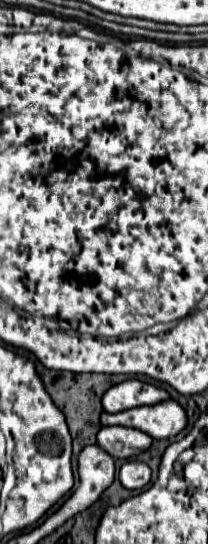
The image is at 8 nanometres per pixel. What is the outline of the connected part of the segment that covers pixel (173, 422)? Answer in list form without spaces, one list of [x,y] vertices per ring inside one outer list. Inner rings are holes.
[[[173,399],[155,407],[135,407],[121,413],[101,413],[101,425],[125,425],[139,429],[153,439],[167,439],[181,433],[187,425],[185,411]]]

